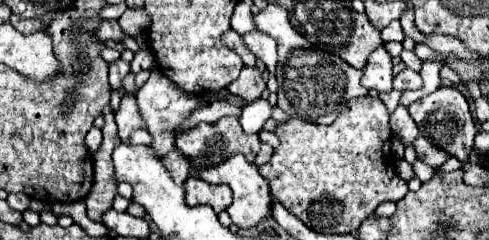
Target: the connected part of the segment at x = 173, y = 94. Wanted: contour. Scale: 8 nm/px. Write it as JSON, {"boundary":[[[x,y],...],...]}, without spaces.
{"boundary":[[[157,68],[151,70],[151,78],[137,90],[135,98],[137,98],[139,108],[149,108],[147,112],[143,110],[141,116],[143,116],[143,120],[145,120],[147,132],[153,136],[151,150],[153,150],[153,154],[155,154],[157,158],[161,158],[161,156],[165,156],[169,150],[175,148],[175,142],[173,142],[173,134],[171,134],[171,132],[173,132],[173,128],[197,106],[199,98],[193,96],[193,94],[187,94],[187,92],[179,90],[165,74],[163,74],[161,70],[157,70]]]}

